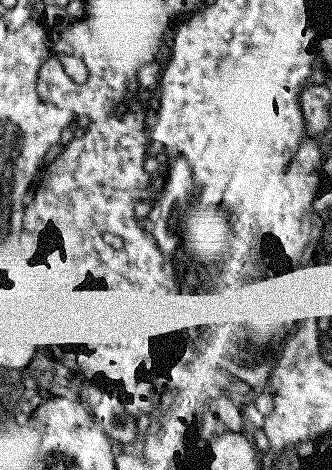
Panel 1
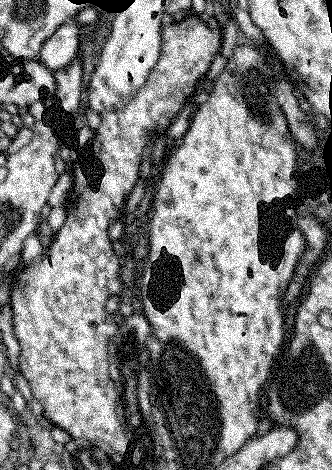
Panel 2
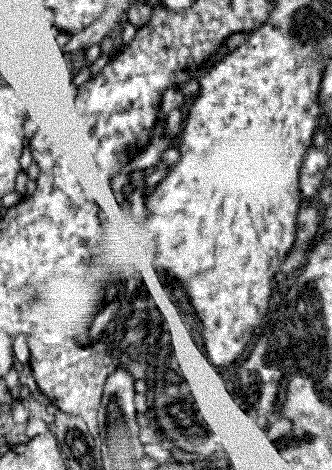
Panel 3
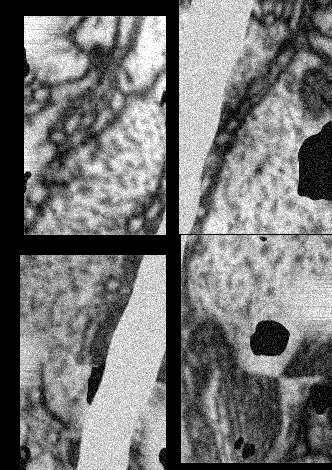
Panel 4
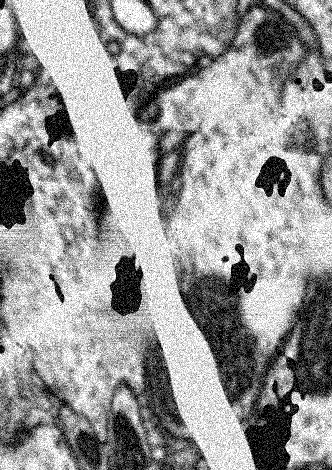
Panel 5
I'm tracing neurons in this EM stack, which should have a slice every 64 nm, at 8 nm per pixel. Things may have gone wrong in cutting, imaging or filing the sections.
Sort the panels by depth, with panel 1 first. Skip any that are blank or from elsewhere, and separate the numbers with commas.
1, 5, 3, 4, 2

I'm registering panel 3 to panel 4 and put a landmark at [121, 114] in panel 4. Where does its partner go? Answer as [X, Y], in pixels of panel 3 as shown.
[128, 48]

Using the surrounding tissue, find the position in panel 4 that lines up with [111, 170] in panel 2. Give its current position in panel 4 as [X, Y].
[137, 169]

